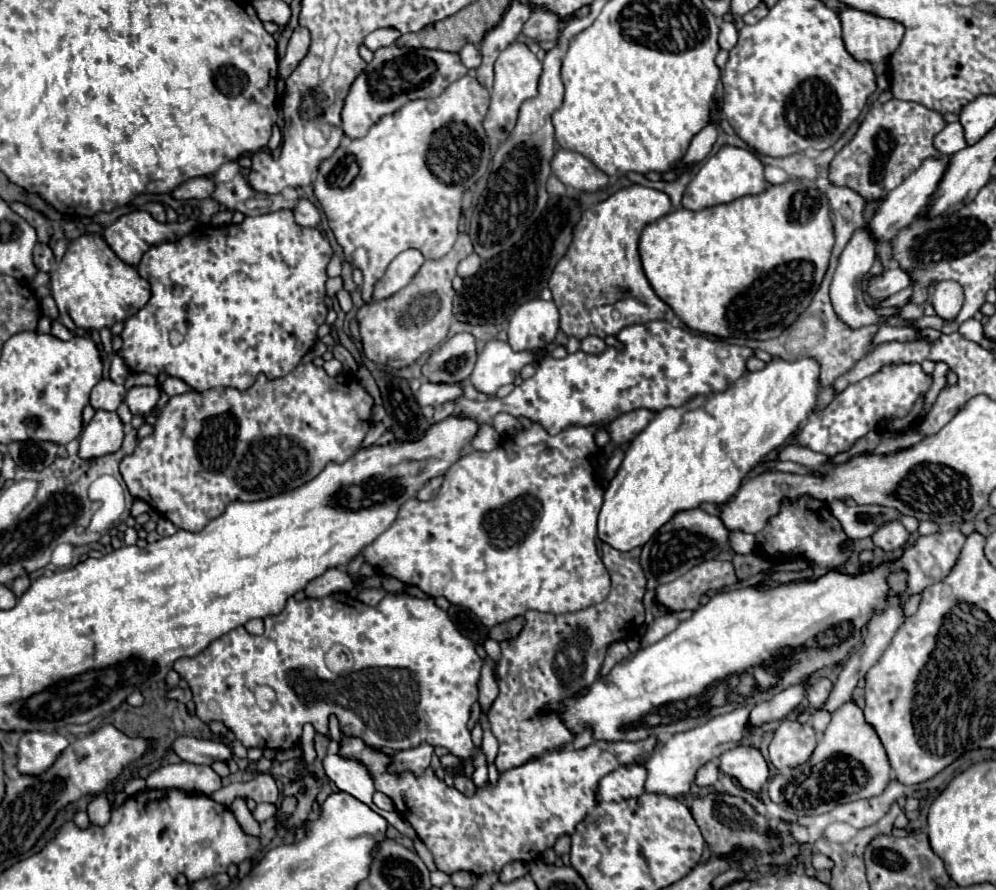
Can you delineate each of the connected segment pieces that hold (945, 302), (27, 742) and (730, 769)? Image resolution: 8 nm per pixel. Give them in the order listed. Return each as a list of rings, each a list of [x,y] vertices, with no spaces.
[[[941,281],[933,295],[933,307],[945,321],[953,321],[963,307],[963,289],[955,281]]]
[[[29,731],[19,741],[17,769],[23,775],[41,775],[49,769],[69,741],[59,733]]]
[[[743,745],[743,751],[723,753],[719,757],[719,771],[753,793],[759,793],[769,781],[767,761],[761,751],[751,745]]]

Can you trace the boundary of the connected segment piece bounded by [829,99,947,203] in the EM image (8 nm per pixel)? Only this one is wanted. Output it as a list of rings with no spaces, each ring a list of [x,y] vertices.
[[[891,99],[879,107],[873,107],[855,137],[835,155],[829,167],[829,181],[837,187],[849,187],[857,191],[867,203],[881,201],[891,189],[903,183],[921,163],[929,157],[939,159],[939,151],[933,139],[945,127],[941,113],[923,107],[921,103]]]

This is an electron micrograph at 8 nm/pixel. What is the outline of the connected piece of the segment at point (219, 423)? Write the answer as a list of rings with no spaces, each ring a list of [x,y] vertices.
[[[301,363],[301,365],[297,365],[297,369],[293,369],[293,373],[285,375],[277,381],[267,381],[265,377],[259,377],[255,381],[255,385],[251,389],[247,389],[245,393],[241,393],[237,389],[211,389],[209,393],[189,391],[189,393],[171,397],[169,403],[157,413],[153,433],[143,437],[137,443],[135,451],[121,461],[121,475],[123,475],[123,481],[129,489],[129,493],[135,499],[143,499],[151,509],[155,509],[159,515],[167,517],[175,527],[191,531],[191,533],[199,533],[211,519],[219,517],[231,501],[259,501],[259,499],[267,499],[267,497],[273,497],[279,493],[287,493],[287,491],[311,481],[317,473],[321,473],[321,469],[327,463],[347,461],[359,449],[365,435],[369,433],[371,409],[373,409],[373,397],[359,385],[355,375],[345,373],[345,375],[329,377],[321,367],[315,367],[313,363]]]

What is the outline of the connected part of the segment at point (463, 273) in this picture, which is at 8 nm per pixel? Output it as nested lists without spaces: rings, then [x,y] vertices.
[[[471,253],[469,257],[465,257],[461,263],[459,263],[459,267],[457,267],[457,275],[459,277],[471,277],[473,273],[477,273],[477,269],[481,267],[481,257],[477,255],[477,253]]]

